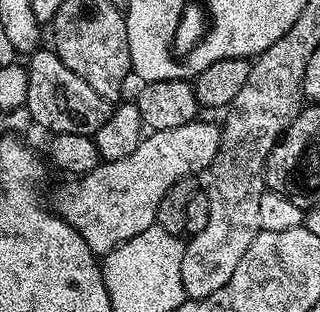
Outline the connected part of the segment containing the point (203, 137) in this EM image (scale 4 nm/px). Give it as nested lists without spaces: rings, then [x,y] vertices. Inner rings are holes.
[[[197,120],[190,124],[181,124],[179,128],[162,128],[161,130],[153,130],[145,133],[144,139],[138,144],[138,148],[134,148],[134,152],[130,156],[126,156],[123,160],[114,160],[113,162],[101,161],[98,168],[94,168],[94,172],[86,172],[85,174],[73,177],[71,180],[64,180],[64,183],[56,190],[52,202],[50,198],[51,209],[56,213],[61,222],[68,225],[68,229],[76,231],[78,237],[84,241],[85,246],[92,249],[93,255],[103,256],[110,253],[114,248],[118,248],[118,244],[122,244],[126,240],[130,240],[130,236],[138,236],[138,232],[146,232],[146,228],[156,225],[156,217],[158,216],[158,204],[162,204],[162,196],[166,196],[166,192],[170,192],[170,188],[174,184],[178,184],[178,180],[183,178],[191,178],[193,176],[202,175],[211,167],[215,154],[219,150],[221,127],[216,126],[212,122],[203,122]]]

